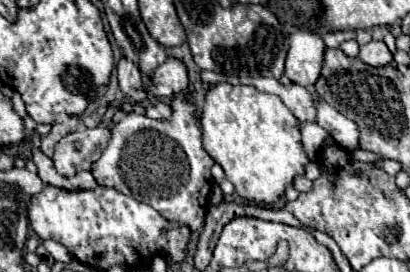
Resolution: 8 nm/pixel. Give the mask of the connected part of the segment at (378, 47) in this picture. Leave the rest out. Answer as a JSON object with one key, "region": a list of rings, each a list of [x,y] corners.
{"region":[[[372,40],[360,48],[358,58],[370,66],[384,66],[384,64],[392,62],[392,52],[388,50],[388,46],[382,40]]]}

